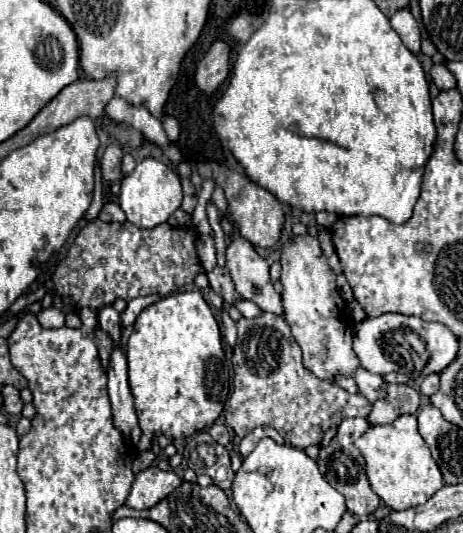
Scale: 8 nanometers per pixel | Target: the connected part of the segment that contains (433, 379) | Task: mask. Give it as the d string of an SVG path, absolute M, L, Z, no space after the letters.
M434 373L434 375L428 375L424 381L422 381L422 385L420 385L420 391L422 391L422 395L426 395L426 397L430 397L432 393L436 393L440 389L440 377Z

